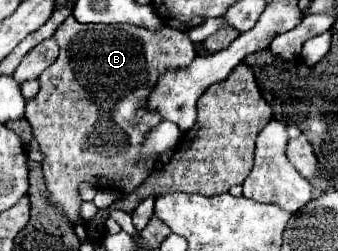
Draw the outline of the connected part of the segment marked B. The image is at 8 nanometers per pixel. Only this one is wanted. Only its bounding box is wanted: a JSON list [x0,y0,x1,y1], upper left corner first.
[24,16,196,226]

